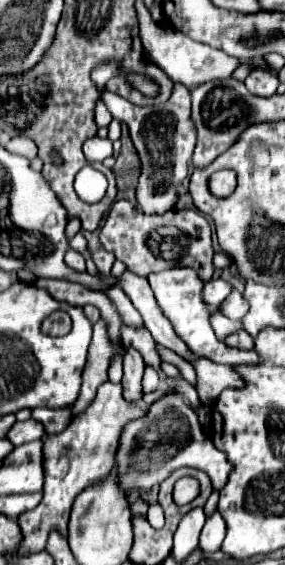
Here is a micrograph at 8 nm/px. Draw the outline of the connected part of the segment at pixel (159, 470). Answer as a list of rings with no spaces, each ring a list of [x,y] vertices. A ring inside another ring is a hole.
[[[171,391],[167,397],[151,405],[143,419],[127,423],[115,459],[119,469],[119,483],[125,491],[133,487],[139,487],[141,491],[151,489],[179,467],[195,467],[205,471],[211,477],[213,489],[221,489],[229,477],[229,461],[225,461],[225,455],[213,445],[211,439],[207,439],[195,411],[177,391]],[[157,455],[161,455],[161,463],[153,461]]]

